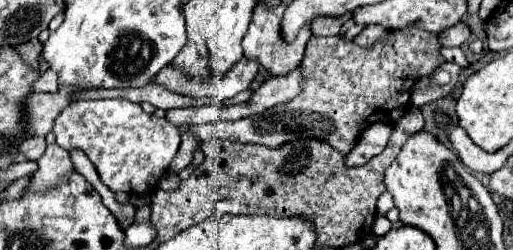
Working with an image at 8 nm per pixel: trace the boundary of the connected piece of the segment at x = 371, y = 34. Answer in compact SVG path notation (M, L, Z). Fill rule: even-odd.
M370 25L354 39L354 42L362 47L371 47L378 39L385 36L388 32L388 29L381 25Z

